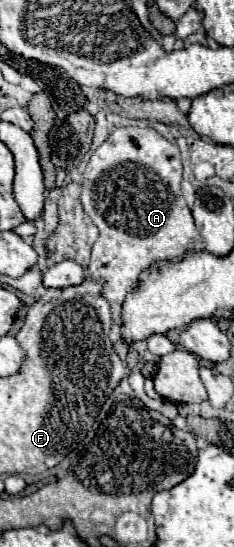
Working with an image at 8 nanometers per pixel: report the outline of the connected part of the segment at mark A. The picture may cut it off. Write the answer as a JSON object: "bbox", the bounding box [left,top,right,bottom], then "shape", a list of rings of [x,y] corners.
{"bbox":[82,128,204,324],"shape":[[[118,128],[108,140],[92,154],[82,182],[82,208],[94,220],[100,230],[100,238],[92,248],[92,260],[88,264],[88,278],[100,278],[106,282],[102,294],[110,302],[112,318],[120,324],[120,308],[124,296],[136,286],[138,274],[156,260],[180,260],[190,250],[204,250],[202,236],[198,234],[190,208],[180,192],[182,182],[182,156],[178,146],[168,142],[154,128]]]}

